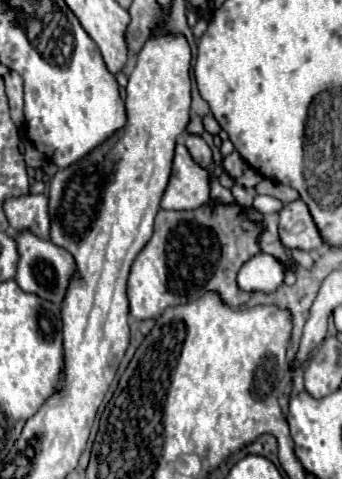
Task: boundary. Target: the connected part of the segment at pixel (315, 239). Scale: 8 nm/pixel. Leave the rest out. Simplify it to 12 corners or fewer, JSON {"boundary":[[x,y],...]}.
{"boundary":[[294,200],[280,210],[286,248],[324,244],[308,206]]}

